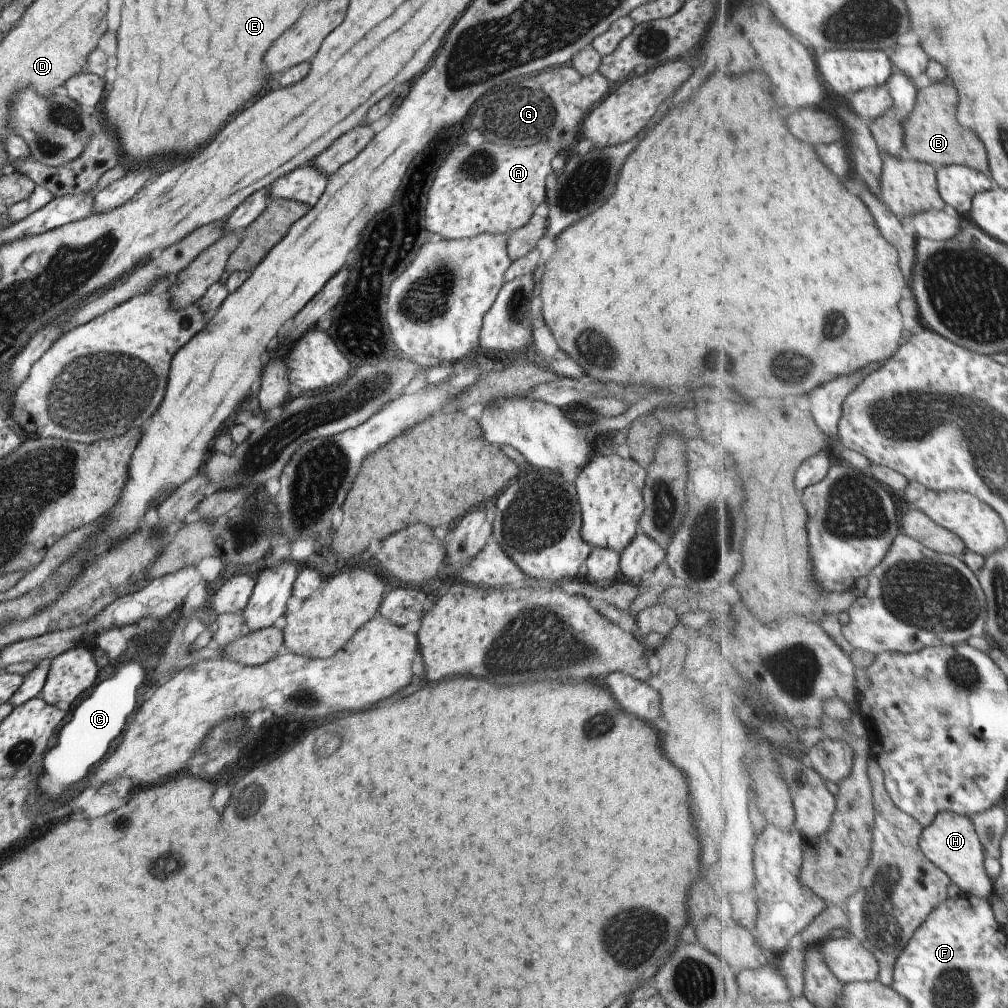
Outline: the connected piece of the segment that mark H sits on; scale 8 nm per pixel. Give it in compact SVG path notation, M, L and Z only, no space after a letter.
M941 812L937 814L933 824L924 827L924 834L920 840L925 856L933 864L937 864L949 878L961 888L961 893L979 898L994 898L995 883L991 882L985 870L986 852L981 844L980 834L969 816L961 816L955 812Z

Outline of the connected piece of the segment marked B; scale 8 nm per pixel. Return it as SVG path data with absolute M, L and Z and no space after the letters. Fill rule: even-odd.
M949 79L939 84L927 81L922 85L911 116L903 122L906 153L919 162L931 164L936 171L951 165L967 165L981 172L991 170L985 144L977 138L975 132L963 128L959 122L959 101L959 91ZM969 134L973 134L971 140Z

